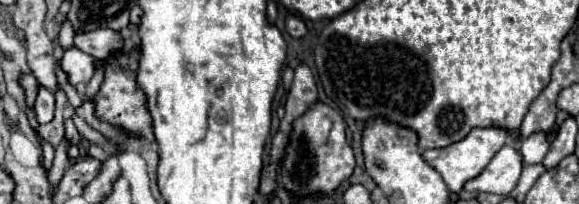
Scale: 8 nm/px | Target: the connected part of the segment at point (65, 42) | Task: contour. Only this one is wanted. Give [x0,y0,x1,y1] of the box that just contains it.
[59,18,73,50]

